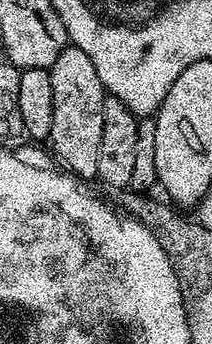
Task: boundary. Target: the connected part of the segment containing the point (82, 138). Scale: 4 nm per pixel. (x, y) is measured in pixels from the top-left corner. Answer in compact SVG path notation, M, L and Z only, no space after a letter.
M73 46L65 48L48 71L52 78L52 130L48 147L54 151L59 169L83 182L93 181L98 175L100 137L104 135L106 87L100 82L100 74L96 74L96 66L92 66L92 58Z

